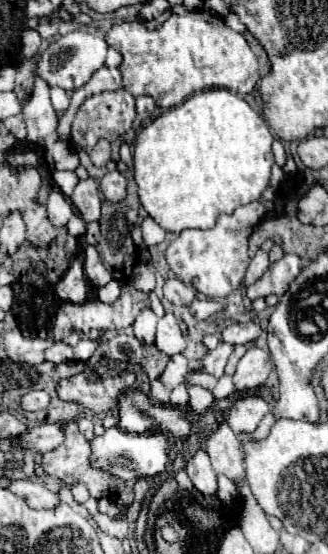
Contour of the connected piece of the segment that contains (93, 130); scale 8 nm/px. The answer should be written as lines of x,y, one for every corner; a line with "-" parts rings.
125,89
103,91
97,95
91,95
83,101
81,109
77,111
77,119
74,119
71,136
75,141
73,149
91,153
91,149
97,145
99,139
107,139
113,143
117,137
121,137
123,133
127,133
131,129
133,119
135,119
135,97
131,93
127,93

